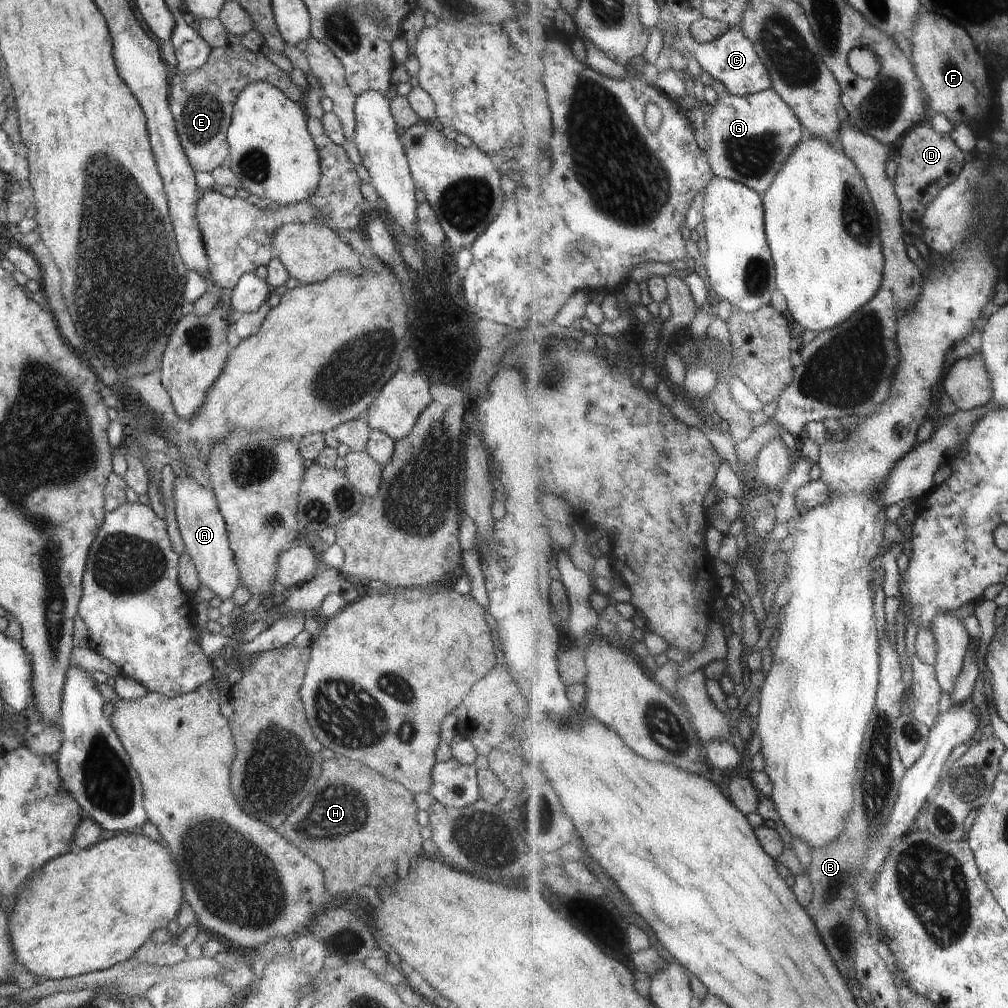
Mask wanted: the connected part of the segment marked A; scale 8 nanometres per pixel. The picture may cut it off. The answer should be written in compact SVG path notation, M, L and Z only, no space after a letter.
M176 477L174 498L180 536L186 547L187 555L194 563L199 584L210 588L221 602L226 598L232 598L232 594L240 584L239 570L229 545L225 520L220 514L212 489L201 486L192 478Z

